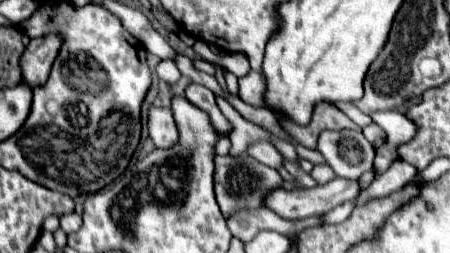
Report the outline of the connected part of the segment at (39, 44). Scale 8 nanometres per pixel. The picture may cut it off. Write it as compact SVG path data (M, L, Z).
M44 36L44 38L34 38L26 46L20 66L22 66L22 82L28 84L30 88L44 86L50 74L50 66L58 54L62 40L60 36Z

